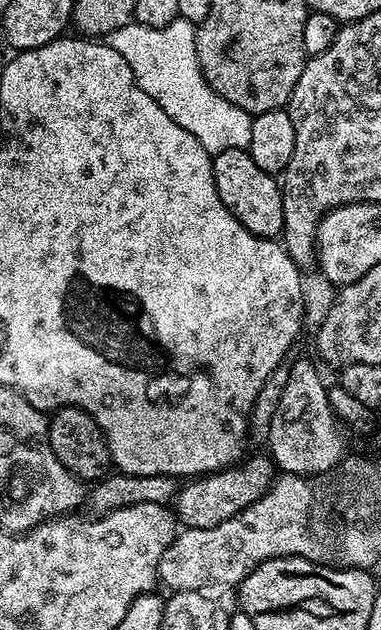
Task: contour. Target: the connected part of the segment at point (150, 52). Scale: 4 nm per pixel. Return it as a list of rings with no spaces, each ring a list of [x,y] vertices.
[[[181,19],[173,20],[161,29],[132,22],[113,30],[109,43],[125,62],[129,62],[137,86],[141,86],[141,90],[145,90],[177,126],[185,126],[207,152],[214,154],[247,148],[253,134],[252,113],[241,110],[241,106],[233,106],[233,102],[221,98],[221,94],[209,86],[197,58],[196,31],[196,25]]]

